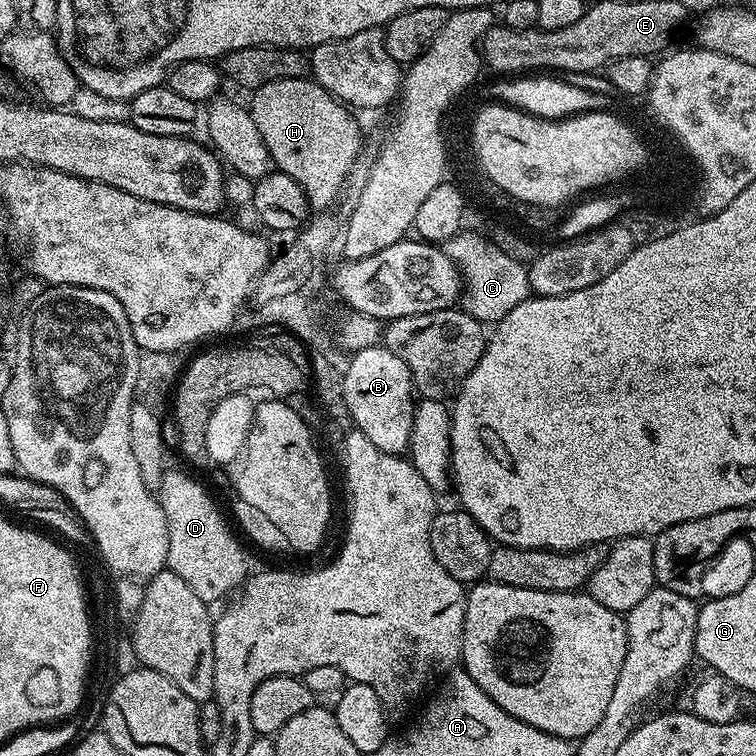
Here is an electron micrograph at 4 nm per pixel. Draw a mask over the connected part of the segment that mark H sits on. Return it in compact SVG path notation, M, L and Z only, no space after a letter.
M311 78L266 82L251 93L250 111L262 142L266 142L269 161L275 171L290 174L308 199L312 210L328 210L336 195L345 191L347 176L360 156L362 132L353 109L340 103Z

